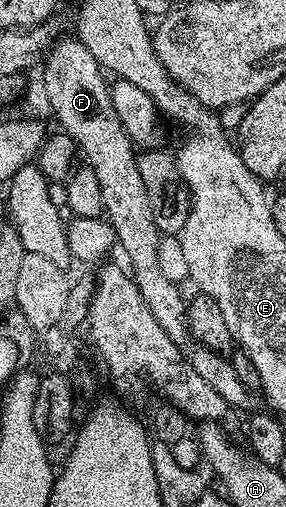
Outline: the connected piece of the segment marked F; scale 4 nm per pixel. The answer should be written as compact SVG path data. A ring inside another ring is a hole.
M78 37L62 39L52 46L41 64L43 91L47 94L47 103L51 106L56 121L63 126L62 134L67 134L79 146L80 153L87 158L84 159L86 166L97 173L105 218L116 231L121 249L123 247L128 261L131 262L130 274L141 297L145 297L145 305L149 305L149 313L153 313L153 317L157 317L157 325L161 325L161 329L169 333L169 341L185 348L189 365L193 365L197 374L220 397L225 397L228 408L240 407L246 413L262 408L259 406L264 405L264 396L258 390L246 387L237 377L237 372L226 354L203 347L194 341L189 342L185 318L188 300L185 295L183 299L179 292L182 291L180 284L169 281L169 277L161 273L161 265L157 265L157 245L161 232L153 221L153 209L149 209L149 192L145 190L145 184L141 182L141 172L137 170L137 148L129 133L125 133L125 125L121 125L117 111L113 109L108 76Z

